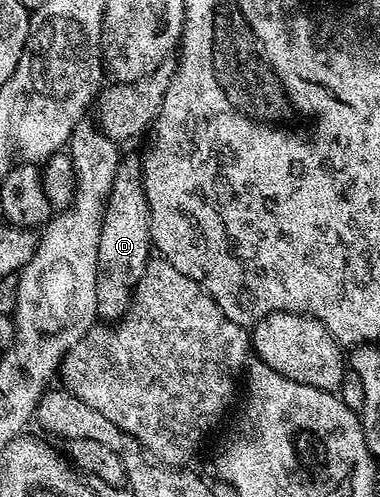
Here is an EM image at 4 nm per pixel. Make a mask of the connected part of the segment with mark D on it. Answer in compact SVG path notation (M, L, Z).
M127 153L114 172L113 186L102 213L101 238L97 252L97 304L99 316L116 321L127 310L137 282L151 258L151 216L144 190L142 157Z

